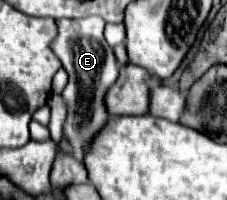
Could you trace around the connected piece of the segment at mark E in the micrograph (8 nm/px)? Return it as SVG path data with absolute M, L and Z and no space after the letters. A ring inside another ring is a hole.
M83 17L83 19L57 19L57 37L51 45L63 69L69 73L69 83L63 89L61 97L67 105L67 119L63 123L63 137L71 145L73 157L83 163L85 153L99 131L107 125L109 113L105 107L107 89L119 77L119 63L115 59L113 49L107 45L103 37L105 21L99 17Z

